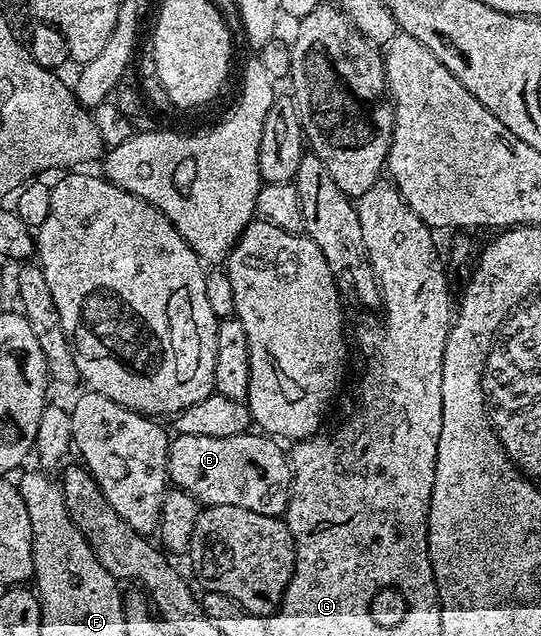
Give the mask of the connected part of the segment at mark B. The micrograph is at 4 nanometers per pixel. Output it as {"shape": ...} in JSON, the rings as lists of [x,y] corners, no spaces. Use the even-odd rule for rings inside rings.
{"shape":[[[246,433],[235,437],[191,437],[174,434],[167,457],[169,483],[174,488],[187,492],[198,504],[207,507],[240,505],[243,509],[251,509],[251,513],[284,516],[285,507],[289,504],[289,483],[293,480],[286,452],[281,452],[282,444],[276,438],[264,433],[253,434]]]}

